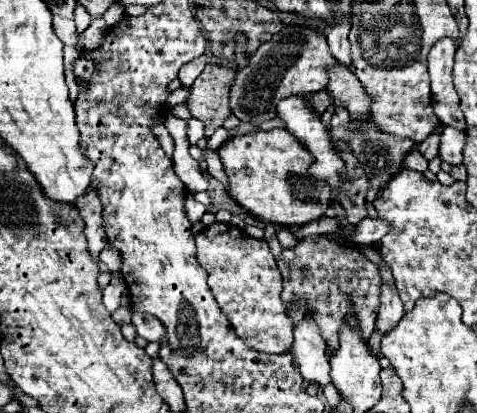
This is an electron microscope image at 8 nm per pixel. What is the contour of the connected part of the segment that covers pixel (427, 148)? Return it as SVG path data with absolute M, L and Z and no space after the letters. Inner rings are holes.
M439 127L427 141L423 141L423 143L417 145L417 151L419 151L427 161L431 161L431 159L437 157L437 149L439 149L439 133L441 133L441 127Z

